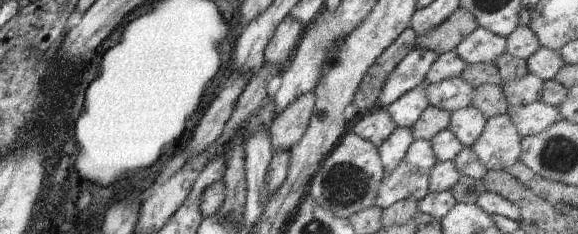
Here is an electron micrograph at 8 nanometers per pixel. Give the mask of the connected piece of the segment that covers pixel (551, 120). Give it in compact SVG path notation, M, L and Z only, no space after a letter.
M542 101L526 106L510 106L507 114L521 137L540 134L562 120L557 107L548 106Z

